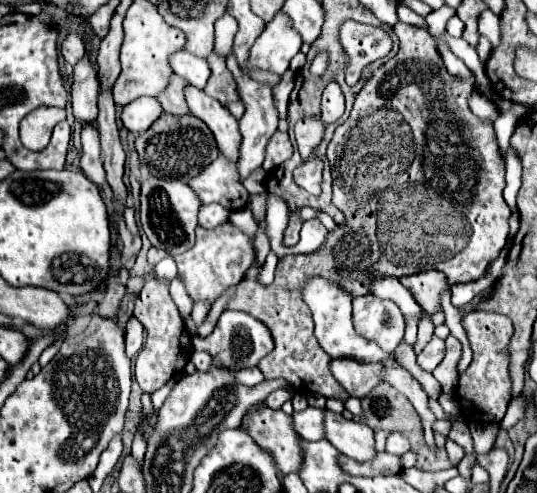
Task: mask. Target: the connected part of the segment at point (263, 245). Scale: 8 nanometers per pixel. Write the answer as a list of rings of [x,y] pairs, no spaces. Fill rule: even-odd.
[[[262,217],[262,219],[258,221],[258,233],[256,233],[256,239],[254,239],[256,265],[264,265],[264,259],[266,259],[266,255],[268,255],[268,251],[270,251],[268,235],[266,235],[266,231],[264,231],[264,219],[266,219],[266,217]]]

